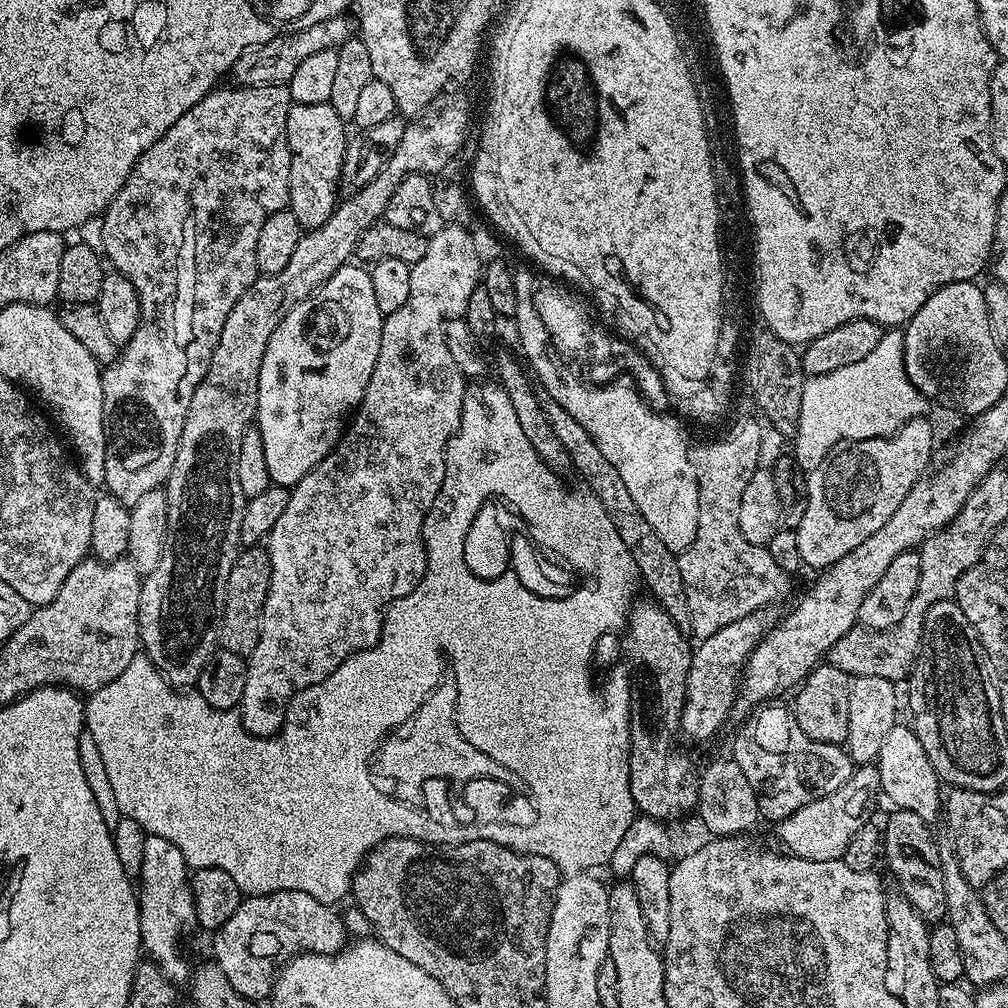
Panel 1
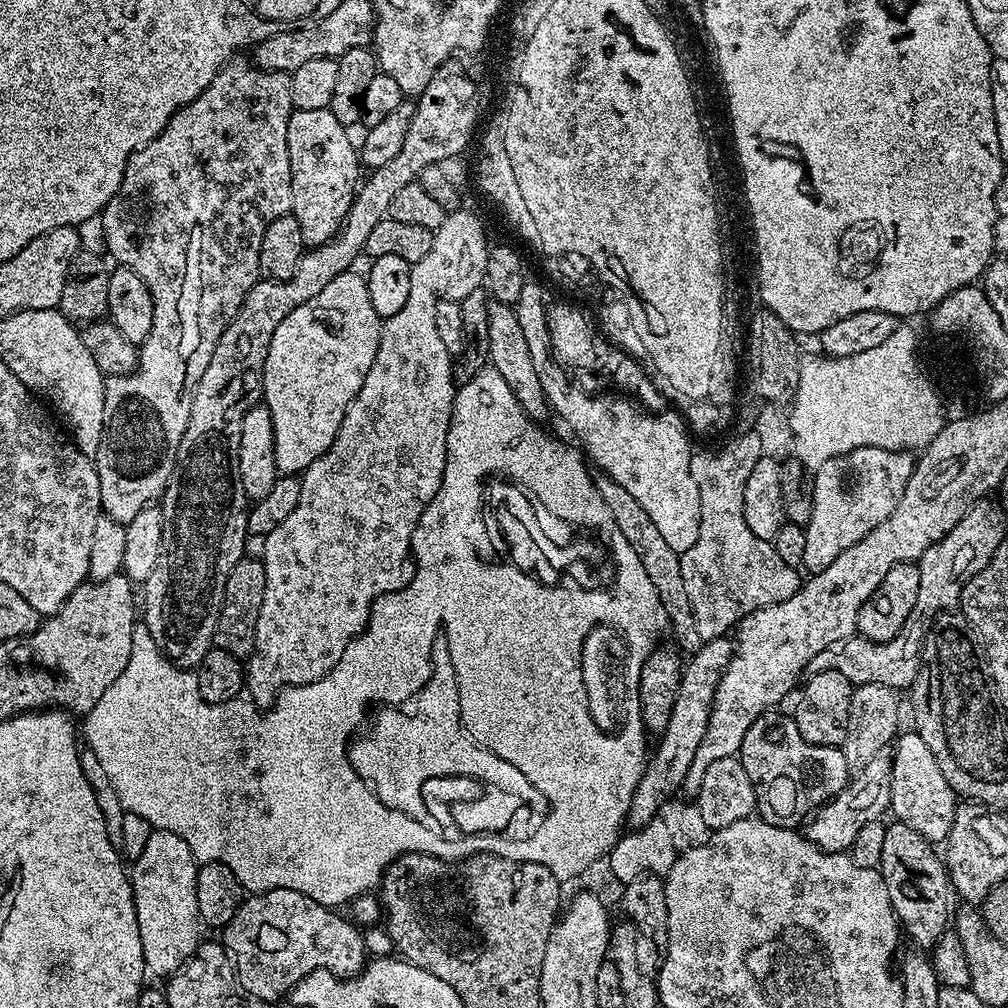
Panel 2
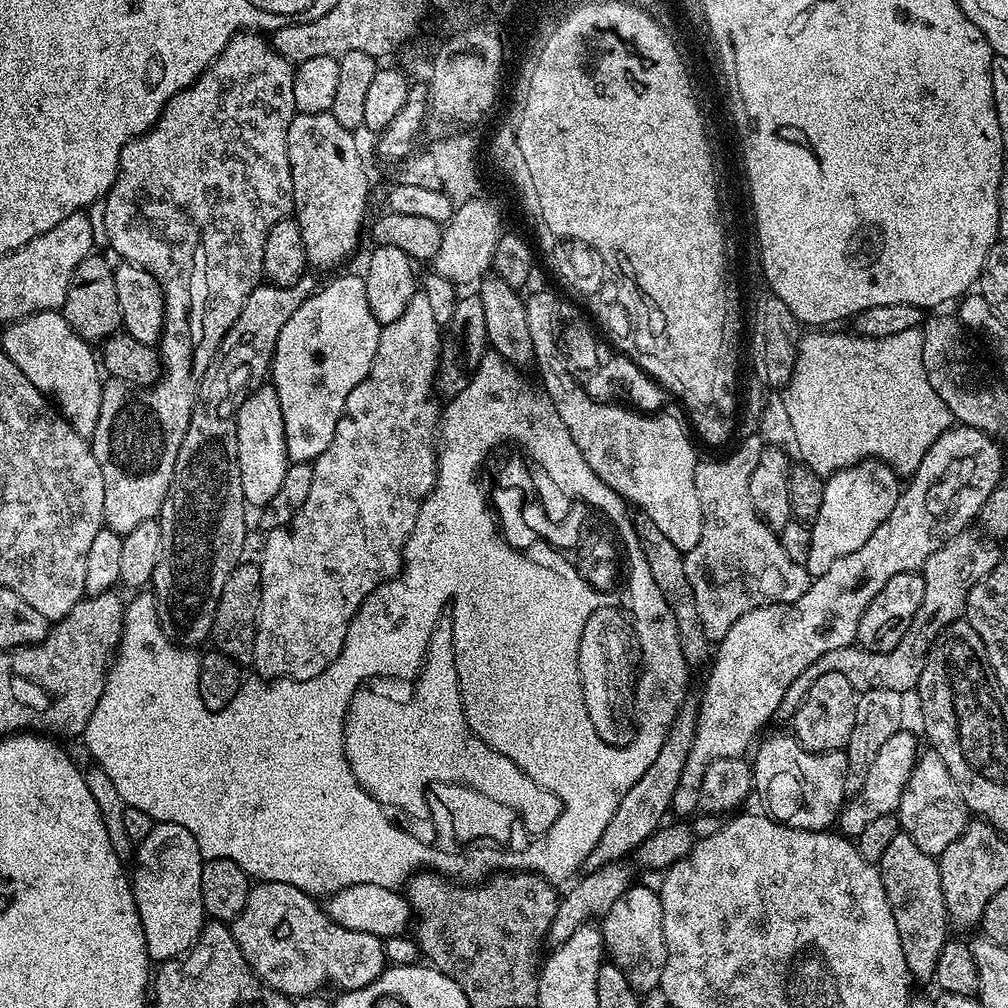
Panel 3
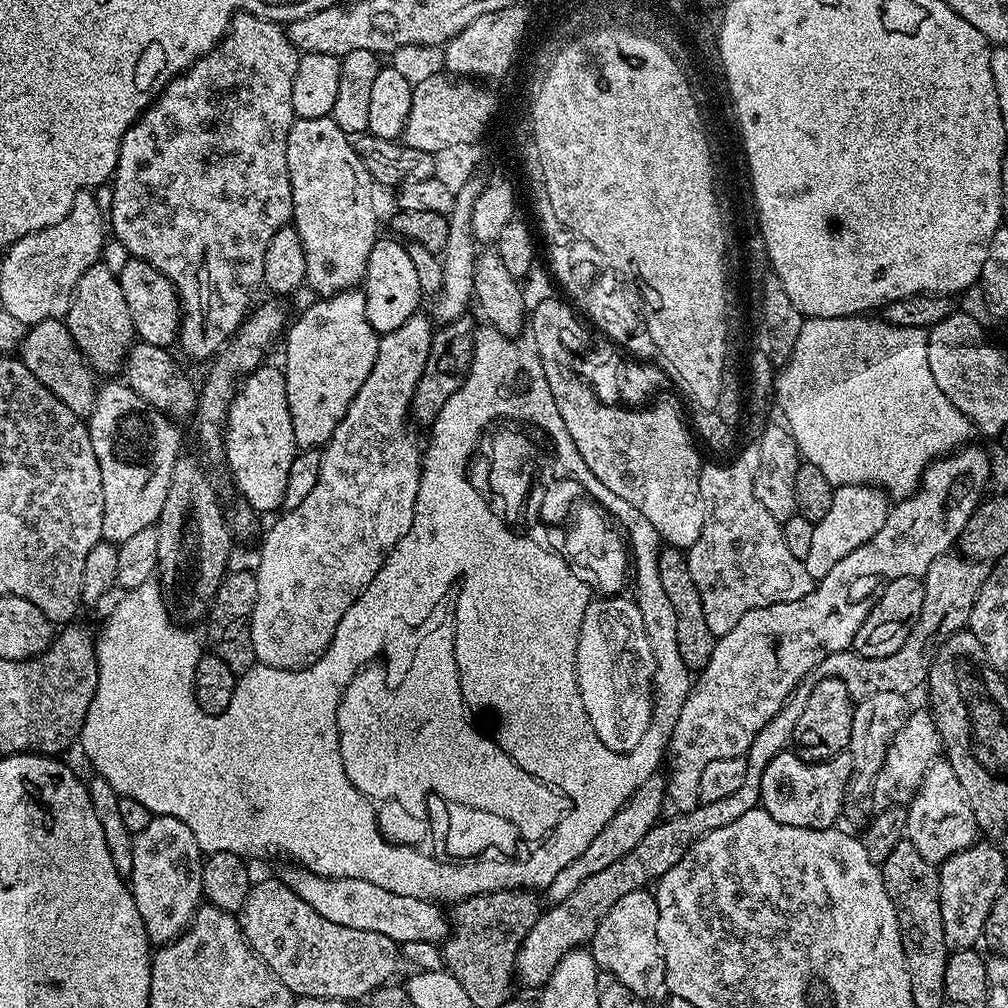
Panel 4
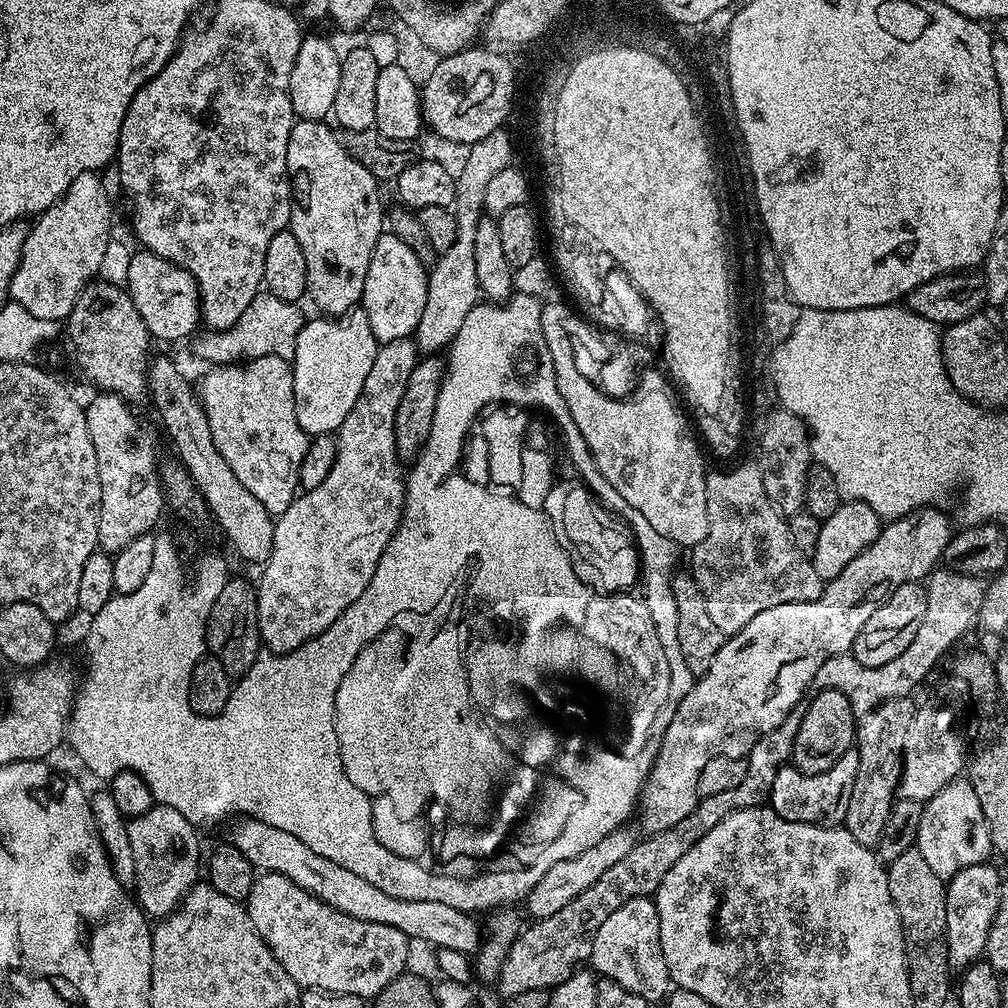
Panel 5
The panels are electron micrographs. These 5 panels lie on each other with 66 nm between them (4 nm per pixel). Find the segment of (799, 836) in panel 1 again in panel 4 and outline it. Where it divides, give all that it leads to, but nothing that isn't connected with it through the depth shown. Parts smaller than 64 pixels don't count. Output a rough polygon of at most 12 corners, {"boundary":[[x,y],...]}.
{"boundary":[[909,711],[872,787],[907,805],[942,745],[931,711]]}

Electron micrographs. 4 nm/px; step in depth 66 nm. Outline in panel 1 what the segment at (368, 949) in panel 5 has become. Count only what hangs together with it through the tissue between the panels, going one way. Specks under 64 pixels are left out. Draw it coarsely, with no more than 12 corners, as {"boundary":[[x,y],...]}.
{"boundary":[[301,892],[241,899],[214,963],[253,1002],[295,956],[335,956],[341,913]]}

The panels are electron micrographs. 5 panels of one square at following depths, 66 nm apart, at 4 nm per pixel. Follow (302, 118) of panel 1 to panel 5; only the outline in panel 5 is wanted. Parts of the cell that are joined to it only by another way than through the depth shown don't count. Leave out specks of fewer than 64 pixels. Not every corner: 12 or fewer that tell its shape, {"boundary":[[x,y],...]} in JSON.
{"boundary":[[324,120],[286,150],[307,299],[363,301],[386,228],[377,179]]}

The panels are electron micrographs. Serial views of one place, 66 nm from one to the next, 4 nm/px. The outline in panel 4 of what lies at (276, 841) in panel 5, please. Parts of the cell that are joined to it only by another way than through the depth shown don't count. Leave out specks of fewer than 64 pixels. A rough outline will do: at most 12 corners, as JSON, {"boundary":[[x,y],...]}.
{"boundary":[[288,866],[322,918],[397,946],[448,939],[445,909],[362,878]]}

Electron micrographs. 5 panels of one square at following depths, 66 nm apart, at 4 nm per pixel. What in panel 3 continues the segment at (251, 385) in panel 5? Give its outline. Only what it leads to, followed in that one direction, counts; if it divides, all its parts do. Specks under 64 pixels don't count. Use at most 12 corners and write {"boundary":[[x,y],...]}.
{"boundary":[[276,389],[236,415],[244,499],[259,510],[290,463]]}

